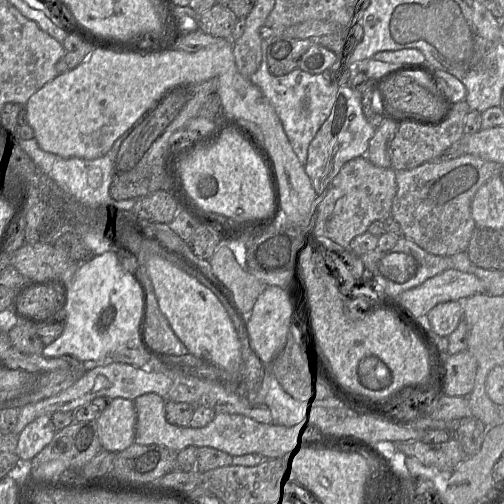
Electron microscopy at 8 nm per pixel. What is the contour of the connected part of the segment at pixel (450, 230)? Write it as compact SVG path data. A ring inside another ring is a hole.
M463 155L456 159L452 159L448 161L429 162L412 171L398 174L397 175L398 191L397 191L396 199L394 201L394 219L401 226L404 237L407 240L411 240L412 242L417 244L420 248L422 248L427 253L432 254L434 256L438 256L438 257L449 258L456 254L466 252L469 246L471 237L474 233L474 230L477 228L471 215L471 202L476 192L487 180L489 180L494 175L502 174L502 168L503 166L500 164L481 159L474 155Z

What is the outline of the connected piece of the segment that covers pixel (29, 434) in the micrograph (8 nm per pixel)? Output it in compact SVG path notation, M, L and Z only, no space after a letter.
M44 415L29 423L18 436L19 459L31 461L52 440L55 435L51 415Z

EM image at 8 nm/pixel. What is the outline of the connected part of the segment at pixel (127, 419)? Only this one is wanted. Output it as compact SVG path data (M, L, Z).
M114 398L97 416L101 448L111 453L120 452L132 443L136 430L136 410L132 400Z

